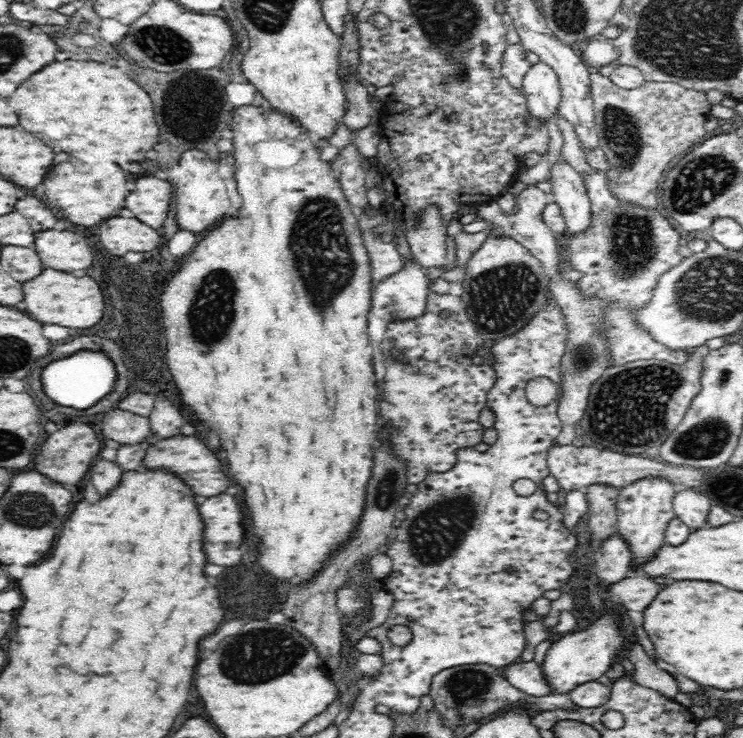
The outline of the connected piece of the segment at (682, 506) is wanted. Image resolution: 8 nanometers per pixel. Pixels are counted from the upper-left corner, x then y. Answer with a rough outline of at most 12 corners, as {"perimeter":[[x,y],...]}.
{"perimeter":[[694,488],[677,492],[675,516],[702,528],[710,501]]}

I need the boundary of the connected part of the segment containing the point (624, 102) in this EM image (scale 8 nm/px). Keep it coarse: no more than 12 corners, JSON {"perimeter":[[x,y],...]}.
{"perimeter":[[591,74],[612,197],[657,209],[707,136],[705,93]]}

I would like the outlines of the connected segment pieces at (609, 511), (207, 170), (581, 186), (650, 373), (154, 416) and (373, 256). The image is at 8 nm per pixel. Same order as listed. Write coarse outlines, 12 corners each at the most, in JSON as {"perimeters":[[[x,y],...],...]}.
{"perimeters":[[[618,487],[583,489],[595,540],[616,532]],[[202,148],[174,168],[178,224],[204,232],[230,208]],[[560,158],[550,168],[571,236],[592,227],[584,180]],[[708,347],[682,364],[606,368],[578,424],[653,458],[700,392]],[[155,396],[147,417],[160,439],[177,435],[187,422],[176,402]],[[362,234],[372,279],[378,282],[402,266],[402,256],[389,237]]]}

